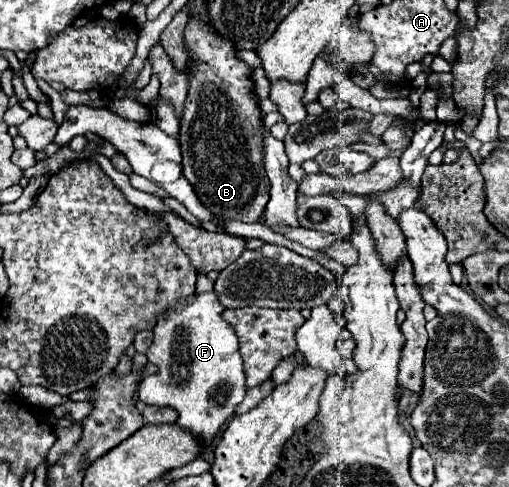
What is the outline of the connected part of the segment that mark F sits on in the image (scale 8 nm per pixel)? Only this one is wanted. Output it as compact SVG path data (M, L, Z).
M214 290L202 294L194 292L170 304L158 318L154 342L146 350L148 362L158 366L158 374L148 376L138 388L138 398L142 402L174 408L178 412L176 424L194 432L206 444L212 442L246 394L246 374L238 352L238 336L222 318L224 310Z

